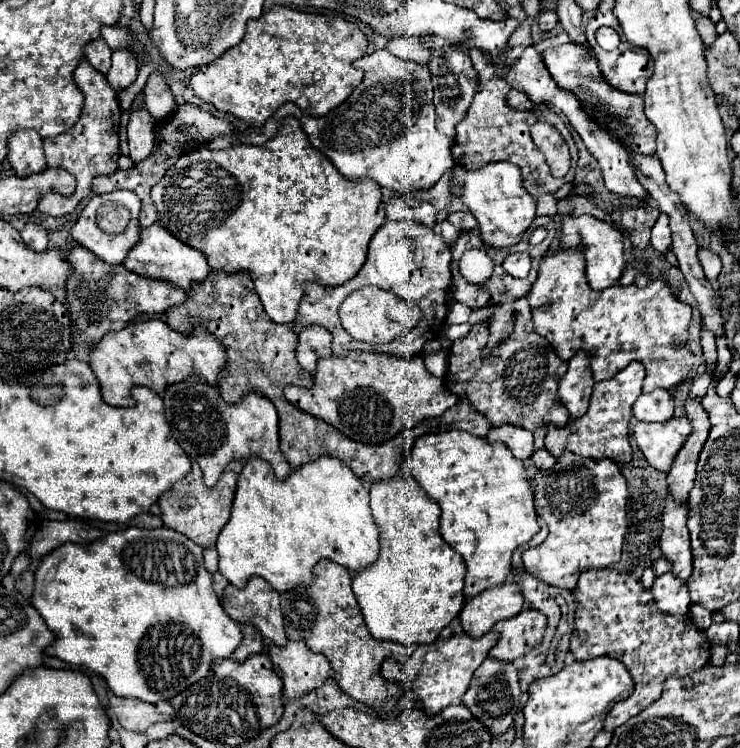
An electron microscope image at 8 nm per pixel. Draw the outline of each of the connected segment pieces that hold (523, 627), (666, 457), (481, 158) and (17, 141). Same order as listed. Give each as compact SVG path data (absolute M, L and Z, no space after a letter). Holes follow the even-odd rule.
M523 607L515 619L505 619L495 623L495 631L499 631L499 641L497 645L489 651L491 657L495 659L505 659L513 661L527 653L531 647L539 645L545 633L547 617L533 607Z
M671 417L667 423L643 423L633 427L635 441L643 451L651 467L667 473L673 457L681 449L683 441L691 433L691 421L687 417Z
M471 51L471 61L475 65L475 69L479 69L479 91L465 115L463 121L459 121L457 125L457 141L453 145L453 159L457 165L467 165L467 167L481 167L485 163L491 161L511 161L515 165L521 167L523 171L523 181L525 181L525 189L539 199L545 193L555 193L563 183L573 181L575 177L575 167L577 167L577 147L571 139L571 133L567 129L567 125L563 121L557 119L557 115L539 115L537 111L517 111L513 107L507 105L505 95L509 93L509 85L505 81L485 81L485 67L483 67L483 55L481 51ZM503 95L503 99L499 97ZM535 121L549 121L565 139L565 143L569 145L569 153L571 153L571 169L565 177L555 179L549 171L549 165L545 161L545 155L535 147L531 135L529 135L529 127Z
M31 129L19 131L9 139L7 159L15 169L17 177L29 177L33 173L43 173L47 169L43 155L43 139Z

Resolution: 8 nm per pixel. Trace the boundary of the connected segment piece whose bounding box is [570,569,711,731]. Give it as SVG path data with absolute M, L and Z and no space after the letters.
M599 569L599 571L583 571L579 577L579 585L573 589L577 597L577 616L575 619L575 628L570 638L570 651L575 655L577 661L583 659L593 659L599 655L611 655L619 659L631 673L635 681L635 691L631 697L625 701L619 701L607 715L605 719L605 731L615 731L619 725L629 721L633 715L639 715L645 707L655 703L661 697L663 685L669 677L685 677L691 675L693 671L705 667L711 657L711 643L705 637L701 629L695 627L691 617L667 617L657 611L653 603L653 595L643 589L641 581L635 579L629 573L619 573L613 569Z

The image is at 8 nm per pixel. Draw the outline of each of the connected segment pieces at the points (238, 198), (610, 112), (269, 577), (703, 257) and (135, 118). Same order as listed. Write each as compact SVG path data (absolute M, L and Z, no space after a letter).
M285 117L281 127L279 127L279 133L273 139L269 139L265 145L233 145L227 149L199 149L199 151L191 151L191 153L183 155L173 167L169 167L165 177L153 187L151 199L159 211L159 223L163 227L167 227L183 243L199 249L207 257L207 261L213 269L219 269L225 273L249 271L253 281L255 281L255 291L257 291L257 295L265 307L265 313L275 323L287 323L287 325L293 325L297 319L297 309L299 309L299 301L301 301L303 291L305 291L305 283L317 283L323 287L339 287L359 273L359 269L365 263L371 237L387 219L379 185L373 179L351 181L345 175L341 175L337 171L337 167L321 151L315 151L315 147L309 143L305 131L301 131L299 121L295 117Z
M565 43L565 45L557 45L557 47L549 47L543 51L543 61L553 77L553 81L565 89L575 93L575 97L583 103L595 105L589 107L589 115L591 119L595 119L597 125L601 125L603 129L607 129L615 139L619 139L619 143L625 143L623 147L627 147L631 153L635 155L655 155L655 125L645 117L643 113L643 97L641 95L627 95L611 85L607 85L607 81L603 79L597 59L593 55L593 51L589 51L589 47L583 47L579 43Z
M321 455L303 467L293 469L287 479L279 481L265 459L249 457L237 481L233 513L217 537L219 571L235 587L245 587L249 577L259 575L277 591L293 589L299 583L311 583L313 567L319 559L331 559L349 571L359 571L379 555L379 531L369 509L369 491L361 479L341 459Z
M699 247L699 263L703 265L707 279L717 279L719 277L719 273L721 273L721 259L719 259L719 255L715 255L713 251L709 251L705 247Z
M143 107L131 115L131 121L127 125L127 135L129 135L129 157L133 163L141 163L147 159L155 147L155 137L153 137L153 117L149 111Z

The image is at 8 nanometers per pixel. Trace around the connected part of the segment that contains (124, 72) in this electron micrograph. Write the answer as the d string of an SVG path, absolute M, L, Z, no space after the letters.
M115 49L113 51L113 65L107 73L107 81L117 91L121 87L129 87L135 81L137 71L139 71L137 59L133 57L133 53L129 49Z

